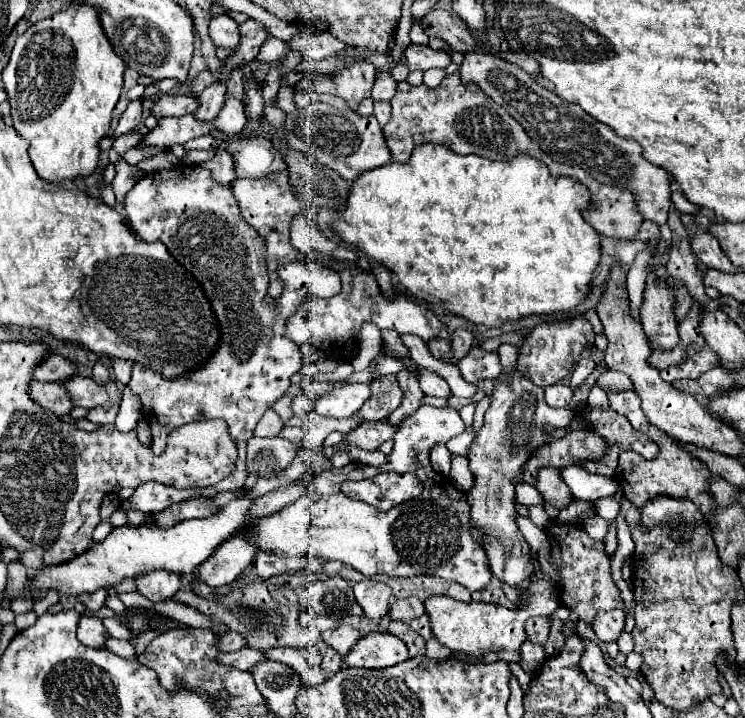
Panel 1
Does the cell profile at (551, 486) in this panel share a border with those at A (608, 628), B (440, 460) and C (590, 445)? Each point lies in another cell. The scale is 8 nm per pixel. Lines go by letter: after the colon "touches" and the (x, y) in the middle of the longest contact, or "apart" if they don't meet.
A: apart
B: apart
C: touches (542, 468)

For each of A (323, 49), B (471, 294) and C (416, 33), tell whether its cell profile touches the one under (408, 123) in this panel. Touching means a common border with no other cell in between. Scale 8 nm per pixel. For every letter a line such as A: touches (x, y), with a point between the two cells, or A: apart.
A: apart
B: touches (465, 154)
C: apart

